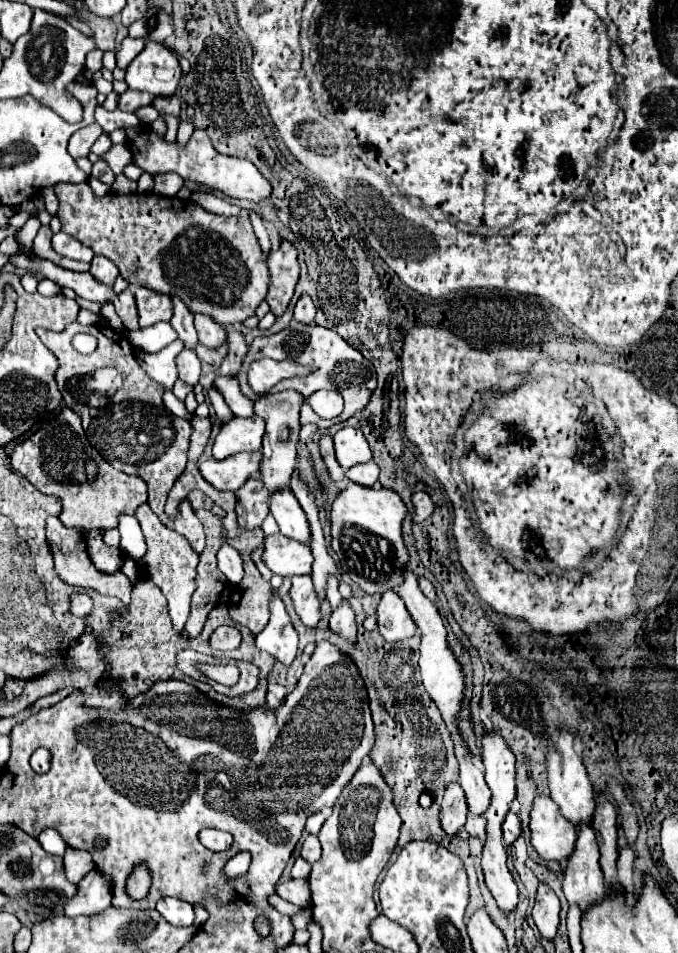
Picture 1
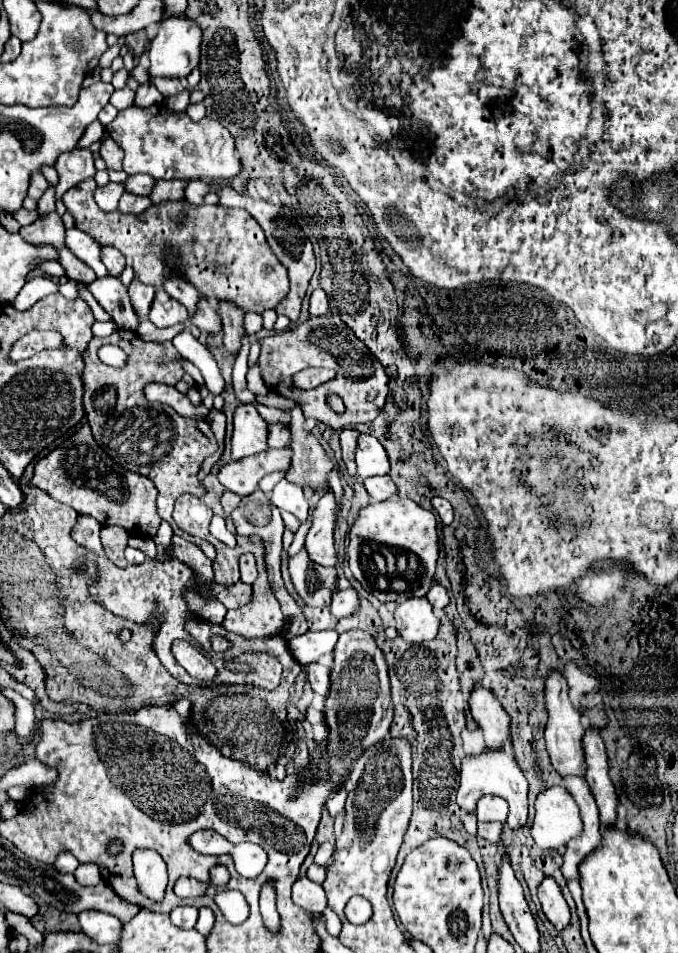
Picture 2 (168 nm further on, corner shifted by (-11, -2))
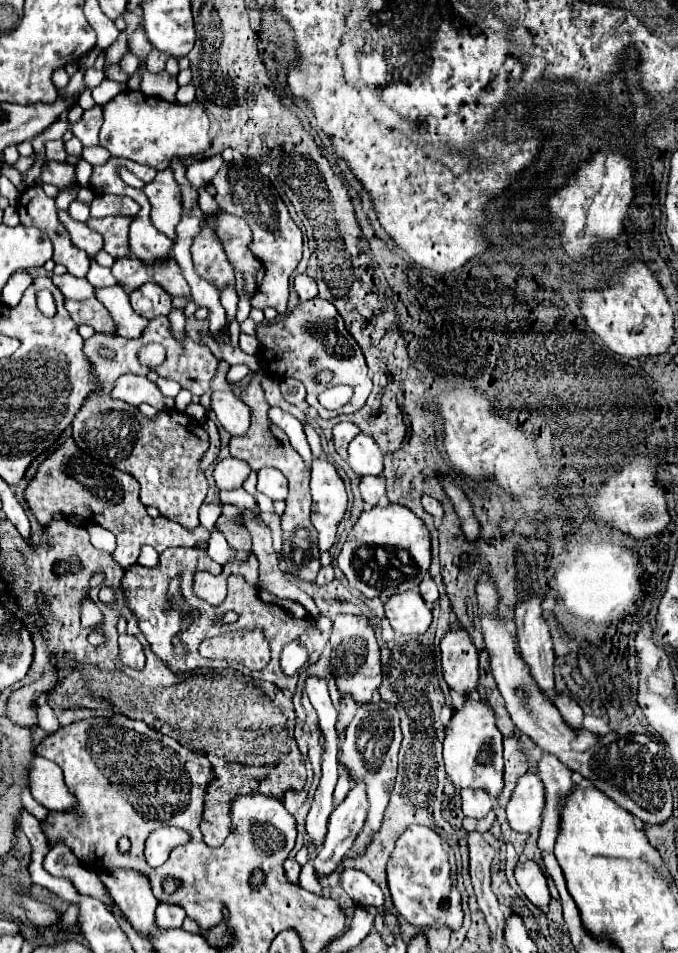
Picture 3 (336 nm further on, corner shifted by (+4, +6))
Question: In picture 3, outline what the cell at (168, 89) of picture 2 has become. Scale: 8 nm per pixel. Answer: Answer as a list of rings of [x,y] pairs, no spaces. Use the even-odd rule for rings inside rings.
[[[150,51],[150,55],[146,57],[146,67],[148,67],[148,71],[150,73],[160,73],[160,71],[164,71],[164,67],[166,67],[166,59],[168,59],[168,55],[164,55],[162,51]]]

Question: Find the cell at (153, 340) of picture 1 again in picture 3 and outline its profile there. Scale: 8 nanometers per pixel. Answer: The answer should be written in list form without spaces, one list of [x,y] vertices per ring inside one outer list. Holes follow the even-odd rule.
[[[172,309],[170,311],[170,315],[168,315],[168,319],[170,319],[170,323],[172,323],[172,331],[176,333],[176,337],[184,337],[182,333],[184,333],[184,321],[186,321],[186,317],[184,317],[184,309]]]

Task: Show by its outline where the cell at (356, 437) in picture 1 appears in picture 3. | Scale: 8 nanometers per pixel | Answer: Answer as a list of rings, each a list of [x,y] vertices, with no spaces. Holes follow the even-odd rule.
[[[364,433],[356,435],[348,447],[348,463],[356,475],[382,475],[382,453],[376,441]]]

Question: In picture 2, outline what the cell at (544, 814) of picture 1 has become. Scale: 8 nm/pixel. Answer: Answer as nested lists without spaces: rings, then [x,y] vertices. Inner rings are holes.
[[[549,787],[537,797],[531,835],[539,847],[557,851],[579,837],[581,831],[579,807],[571,795],[567,795],[565,787]]]

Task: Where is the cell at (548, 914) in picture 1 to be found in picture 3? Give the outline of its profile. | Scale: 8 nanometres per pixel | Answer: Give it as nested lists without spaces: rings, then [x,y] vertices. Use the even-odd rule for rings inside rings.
[[[522,861],[514,869],[514,877],[522,893],[538,907],[546,907],[550,903],[550,893],[546,885],[546,875],[540,865],[534,861]]]

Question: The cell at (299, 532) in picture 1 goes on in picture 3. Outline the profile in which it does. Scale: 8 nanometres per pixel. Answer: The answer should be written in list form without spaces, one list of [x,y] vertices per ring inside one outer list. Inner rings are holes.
[[[262,467],[260,471],[256,471],[256,475],[258,475],[258,487],[256,489],[260,493],[268,495],[274,501],[276,499],[286,499],[288,481],[280,471],[276,471],[274,467]]]

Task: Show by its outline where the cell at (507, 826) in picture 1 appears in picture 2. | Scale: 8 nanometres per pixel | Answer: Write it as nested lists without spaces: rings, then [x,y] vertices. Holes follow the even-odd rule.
[[[487,751],[479,757],[465,757],[461,763],[461,785],[457,791],[457,803],[465,813],[474,813],[477,801],[485,794],[493,793],[503,797],[509,803],[509,827],[519,831],[527,825],[527,781],[513,759],[511,753],[507,751]]]

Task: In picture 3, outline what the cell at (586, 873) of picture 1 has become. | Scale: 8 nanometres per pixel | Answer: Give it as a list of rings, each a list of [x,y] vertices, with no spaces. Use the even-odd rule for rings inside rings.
[[[544,753],[538,761],[538,777],[546,789],[546,803],[544,803],[544,823],[540,825],[538,847],[540,851],[552,851],[560,827],[560,807],[564,797],[572,791],[572,771],[564,767],[556,757]]]

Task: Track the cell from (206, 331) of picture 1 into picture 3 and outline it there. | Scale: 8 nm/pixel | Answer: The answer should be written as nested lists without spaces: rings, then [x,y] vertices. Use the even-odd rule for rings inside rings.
[[[168,259],[168,263],[156,263],[156,267],[152,267],[152,279],[164,287],[172,297],[180,295],[190,295],[190,287],[182,275],[180,265],[172,259]]]

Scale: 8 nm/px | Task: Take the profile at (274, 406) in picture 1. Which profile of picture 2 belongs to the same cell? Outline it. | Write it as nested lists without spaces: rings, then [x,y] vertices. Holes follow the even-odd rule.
[[[259,367],[249,369],[249,373],[247,373],[247,385],[249,385],[249,391],[253,391],[255,395],[261,395],[261,397],[269,395],[269,389],[265,387],[265,383],[263,383],[263,379],[259,375]]]

